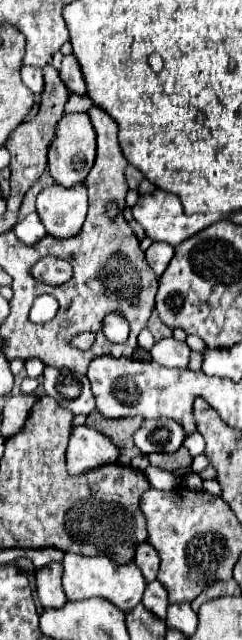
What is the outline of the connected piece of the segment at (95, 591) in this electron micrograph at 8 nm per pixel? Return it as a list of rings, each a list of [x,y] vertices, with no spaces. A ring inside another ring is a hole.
[[[65,553],[63,559],[63,589],[69,601],[79,601],[87,597],[107,597],[111,603],[119,605],[123,611],[131,611],[143,597],[145,579],[135,563],[119,565],[107,555],[77,555]]]

